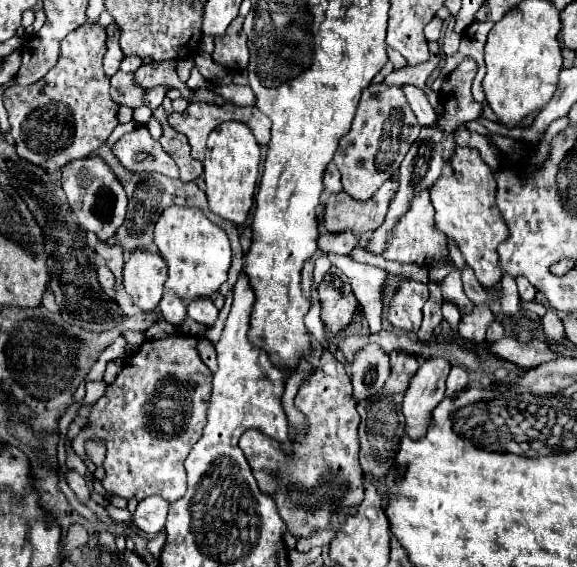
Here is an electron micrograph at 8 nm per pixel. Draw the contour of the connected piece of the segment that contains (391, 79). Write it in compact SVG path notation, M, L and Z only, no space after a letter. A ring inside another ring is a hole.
M429 41L429 55L431 57L425 63L407 65L405 69L399 69L399 71L389 73L385 77L385 83L387 85L415 85L415 87L422 89L436 113L441 116L445 110L441 101L435 99L439 98L439 94L426 85L427 77L433 73L433 69L439 63L439 43L437 41Z

